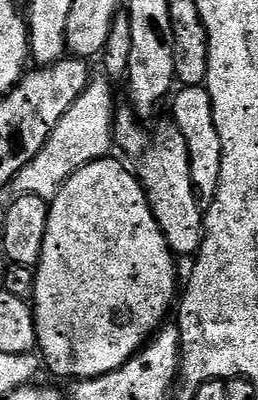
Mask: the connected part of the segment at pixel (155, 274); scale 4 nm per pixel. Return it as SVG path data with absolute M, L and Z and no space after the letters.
M110 159L93 160L91 164L85 164L80 170L73 172L62 184L60 194L56 194L56 198L49 201L48 234L44 234L44 250L40 254L35 271L35 294L32 299L32 307L38 335L37 351L47 369L51 368L58 376L71 376L71 381L74 382L95 380L98 376L108 374L112 370L120 370L120 366L127 364L141 348L145 348L150 337L163 327L164 321L167 319L165 316L169 312L171 315L176 304L176 297L180 292L178 268L174 265L176 257L170 251L168 242L152 214L150 199L147 198L137 175L129 167L126 169L121 164L121 162L123 163L121 159L118 159L119 161Z

